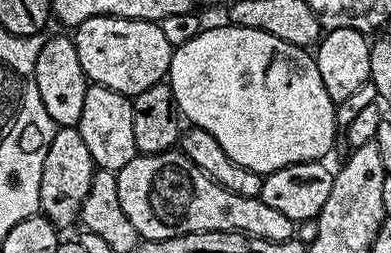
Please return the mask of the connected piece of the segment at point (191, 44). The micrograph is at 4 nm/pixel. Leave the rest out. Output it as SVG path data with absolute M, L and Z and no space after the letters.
M223 24L223 26L214 26L203 28L198 31L192 40L184 44L173 47L170 55L170 72L168 75L168 85L174 94L174 102L178 105L178 113L191 126L204 128L244 168L263 176L276 172L285 166L300 164L301 162L316 162L325 159L326 153L334 146L334 130L336 131L336 103L328 96L328 91L324 88L324 80L320 80L320 68L316 61L315 55L309 49L301 46L293 46L276 36L268 36L268 32L260 32L256 28L240 28Z

